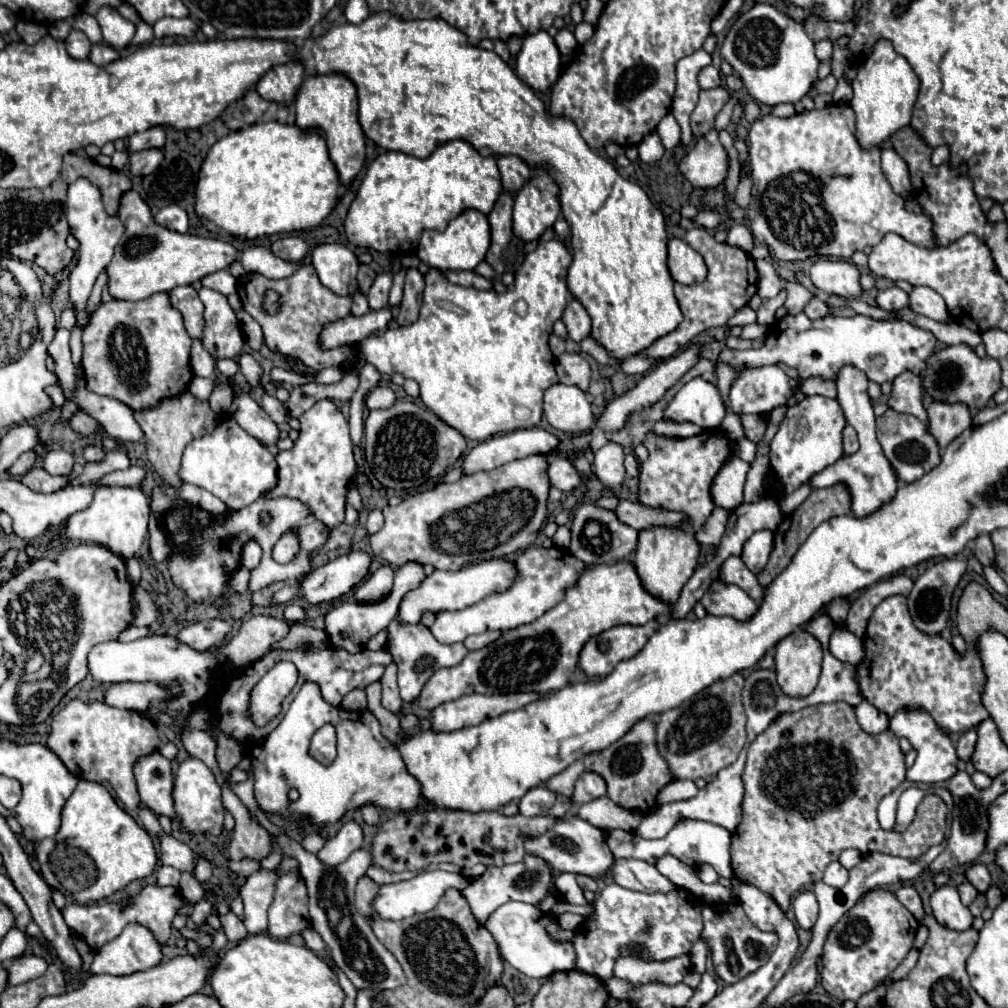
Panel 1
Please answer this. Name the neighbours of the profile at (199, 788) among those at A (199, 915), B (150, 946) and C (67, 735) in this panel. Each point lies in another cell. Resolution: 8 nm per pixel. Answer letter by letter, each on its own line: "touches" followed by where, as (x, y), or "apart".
A: apart
B: apart
C: apart

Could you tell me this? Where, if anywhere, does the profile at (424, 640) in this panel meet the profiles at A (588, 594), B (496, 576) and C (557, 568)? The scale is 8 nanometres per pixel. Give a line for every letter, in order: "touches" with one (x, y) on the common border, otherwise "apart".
A: touches (435, 670)
B: touches (406, 624)
C: touches (441, 641)

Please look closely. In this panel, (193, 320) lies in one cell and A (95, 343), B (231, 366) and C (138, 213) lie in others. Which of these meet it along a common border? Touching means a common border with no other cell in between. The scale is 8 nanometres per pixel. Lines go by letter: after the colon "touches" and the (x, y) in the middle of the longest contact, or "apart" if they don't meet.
A: touches (181, 314)
B: apart
C: touches (179, 284)

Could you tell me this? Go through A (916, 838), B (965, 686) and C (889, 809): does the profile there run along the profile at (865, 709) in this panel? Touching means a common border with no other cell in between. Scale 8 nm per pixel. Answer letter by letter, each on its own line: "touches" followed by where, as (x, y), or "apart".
A: touches (862, 727)
B: touches (876, 707)
C: apart

